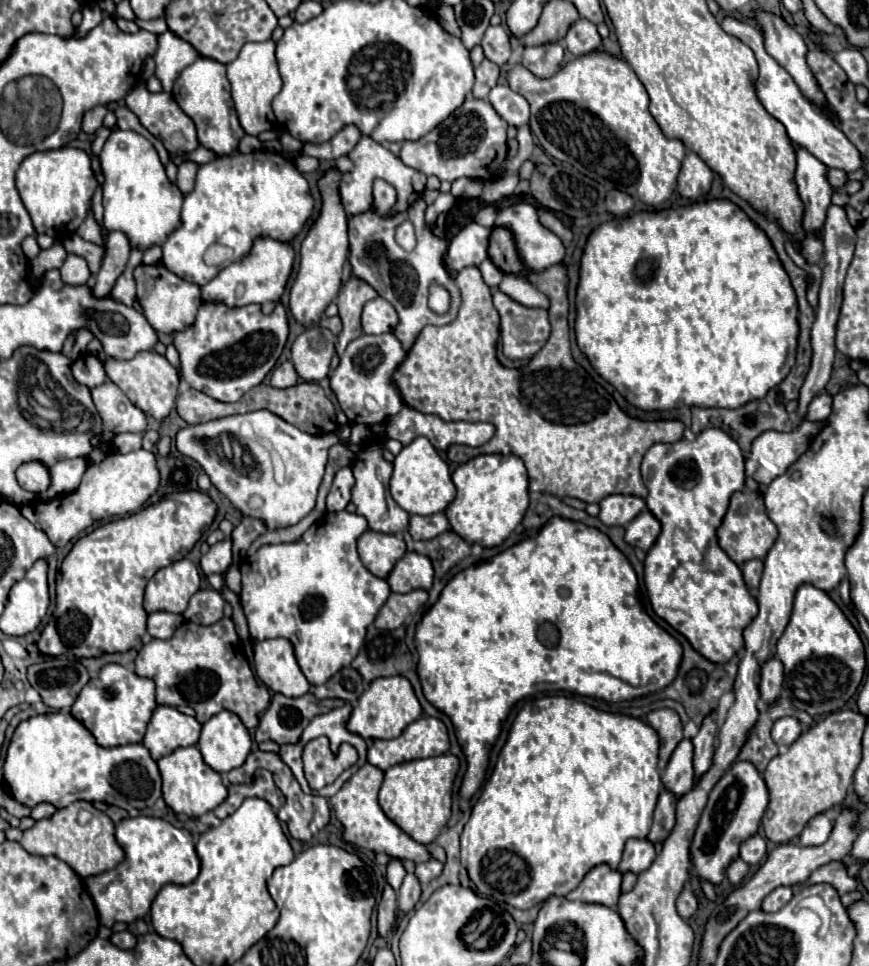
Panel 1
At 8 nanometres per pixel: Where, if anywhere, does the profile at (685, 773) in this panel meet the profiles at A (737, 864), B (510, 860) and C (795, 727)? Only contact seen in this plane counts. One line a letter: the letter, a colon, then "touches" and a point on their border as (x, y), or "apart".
A: apart
B: touches (661, 779)
C: apart

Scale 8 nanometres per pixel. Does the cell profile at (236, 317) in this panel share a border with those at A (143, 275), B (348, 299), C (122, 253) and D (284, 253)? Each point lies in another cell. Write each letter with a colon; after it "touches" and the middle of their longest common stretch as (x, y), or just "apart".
A: touches (193, 320)
B: apart
C: apart
D: touches (232, 305)

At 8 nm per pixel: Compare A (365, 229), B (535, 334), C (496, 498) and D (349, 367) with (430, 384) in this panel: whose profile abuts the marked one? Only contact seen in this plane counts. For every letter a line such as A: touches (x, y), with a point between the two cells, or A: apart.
A: touches (446, 323)
B: touches (499, 317)
C: touches (505, 454)
D: touches (393, 384)

